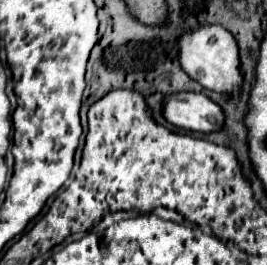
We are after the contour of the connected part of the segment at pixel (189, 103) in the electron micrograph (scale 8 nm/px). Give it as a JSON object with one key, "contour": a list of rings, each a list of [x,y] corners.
{"contour":[[[182,91],[166,95],[162,101],[162,115],[168,123],[196,133],[218,131],[224,125],[222,109],[204,93]]]}

